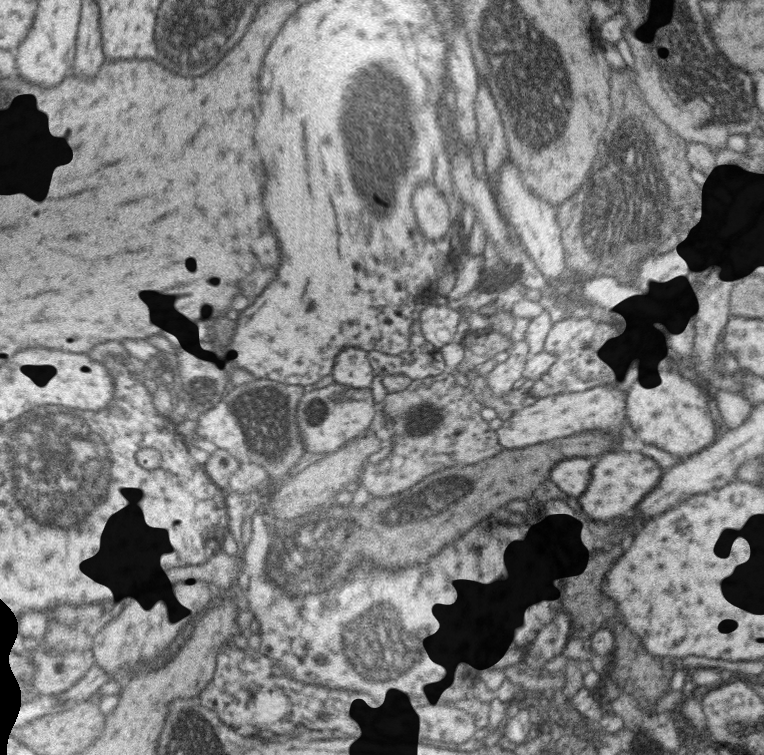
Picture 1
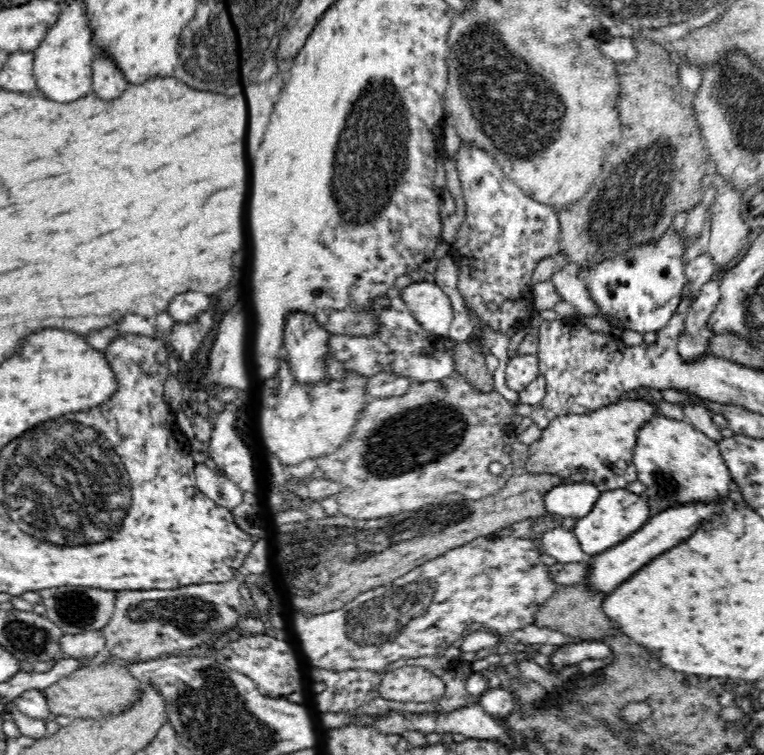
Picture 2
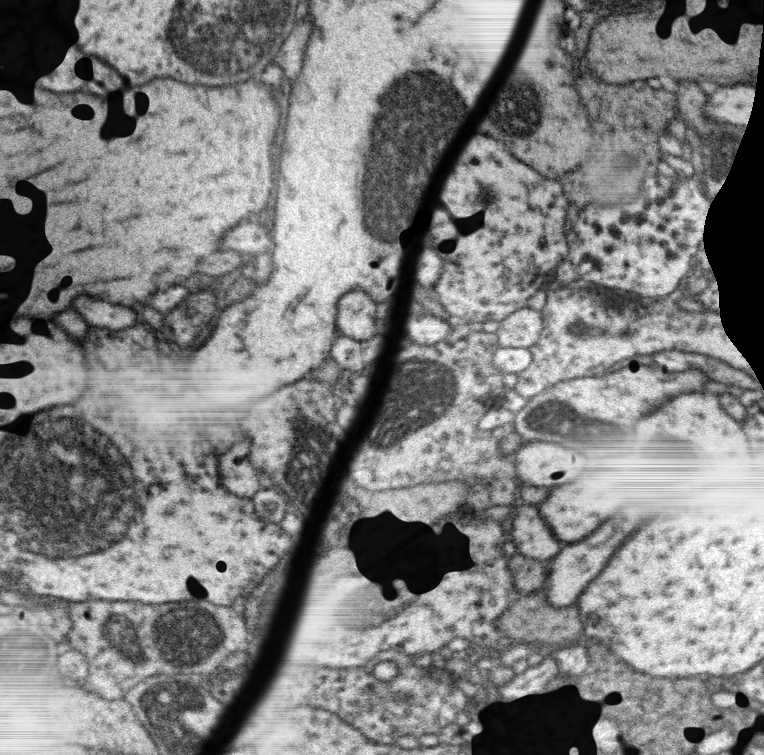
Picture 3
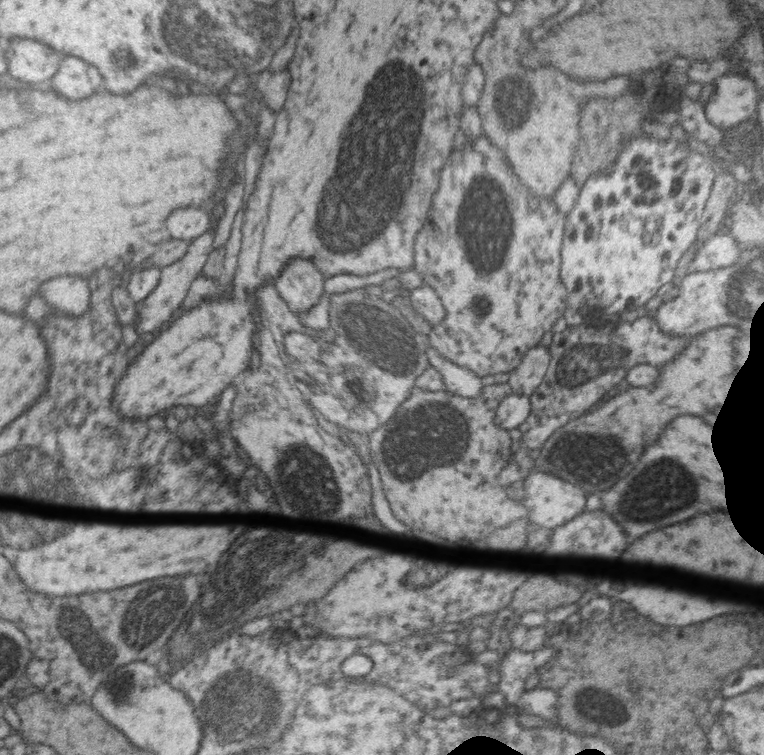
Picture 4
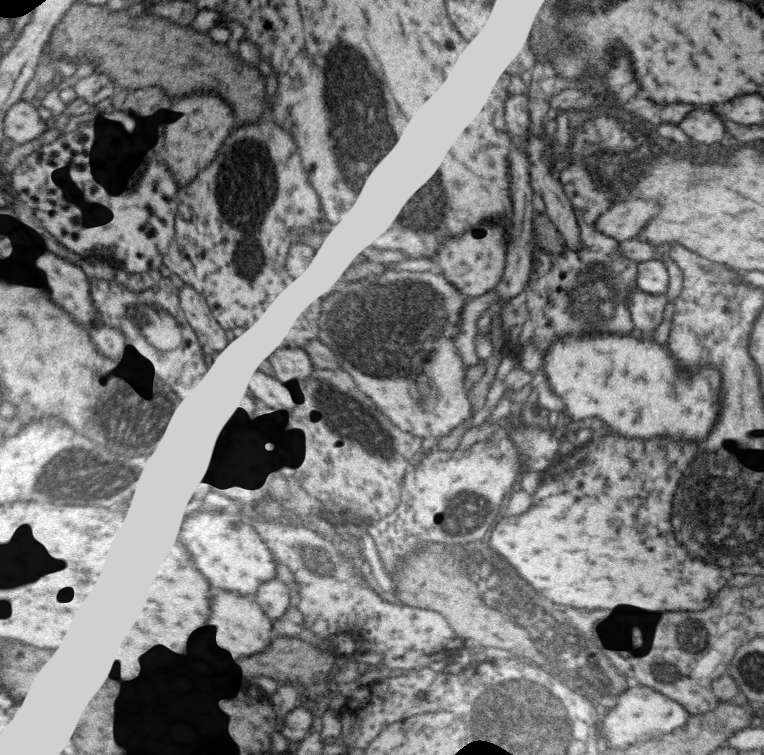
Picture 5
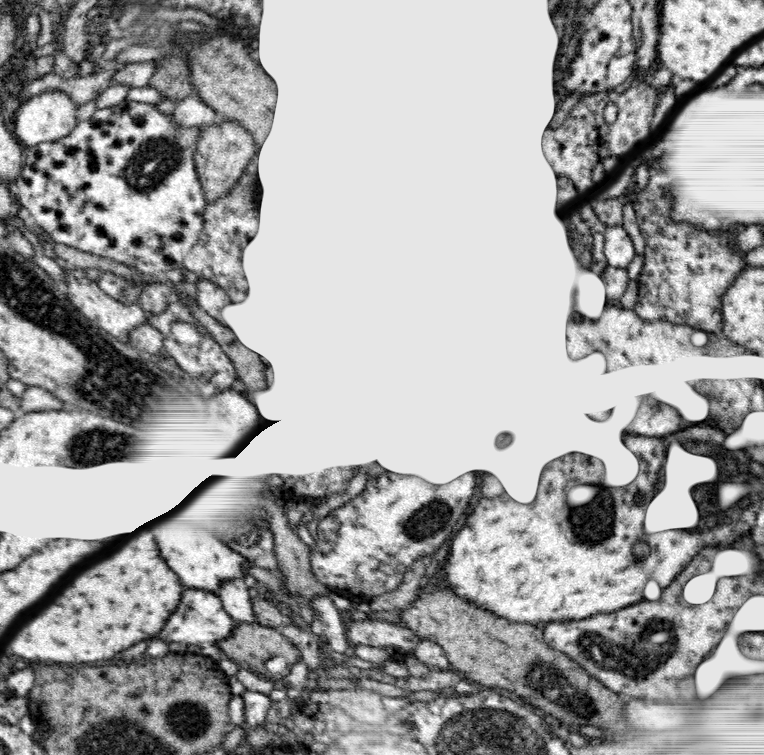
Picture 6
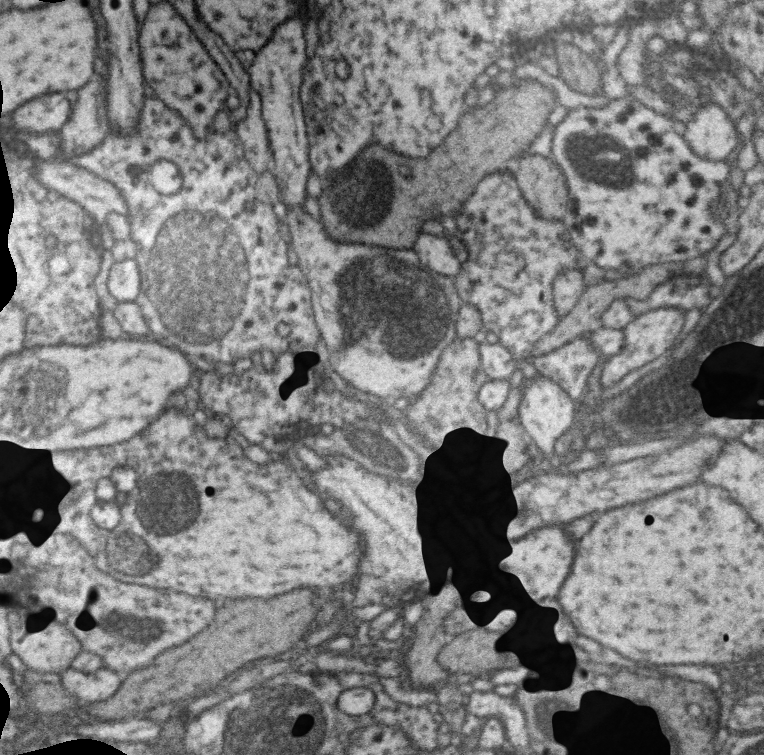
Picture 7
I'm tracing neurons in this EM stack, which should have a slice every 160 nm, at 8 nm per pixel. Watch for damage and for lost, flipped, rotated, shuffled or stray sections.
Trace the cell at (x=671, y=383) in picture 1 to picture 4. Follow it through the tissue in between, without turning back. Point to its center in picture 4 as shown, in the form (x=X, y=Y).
(x=696, y=468)

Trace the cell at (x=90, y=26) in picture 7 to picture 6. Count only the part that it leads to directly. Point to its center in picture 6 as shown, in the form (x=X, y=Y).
(x=707, y=29)

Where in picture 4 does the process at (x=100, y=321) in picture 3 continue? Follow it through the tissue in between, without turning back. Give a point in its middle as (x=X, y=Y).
(x=69, y=296)

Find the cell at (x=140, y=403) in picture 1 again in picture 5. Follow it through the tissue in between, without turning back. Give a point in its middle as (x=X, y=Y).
(x=628, y=530)

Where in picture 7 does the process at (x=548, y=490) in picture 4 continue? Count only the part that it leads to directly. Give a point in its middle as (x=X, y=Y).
(x=547, y=413)

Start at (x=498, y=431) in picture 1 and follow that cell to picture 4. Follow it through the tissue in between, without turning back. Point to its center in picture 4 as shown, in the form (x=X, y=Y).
(x=596, y=449)

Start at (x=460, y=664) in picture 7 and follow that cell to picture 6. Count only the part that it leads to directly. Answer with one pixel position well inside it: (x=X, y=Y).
(x=251, y=643)

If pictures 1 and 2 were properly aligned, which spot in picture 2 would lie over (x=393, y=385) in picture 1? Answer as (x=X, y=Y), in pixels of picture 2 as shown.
(x=368, y=397)

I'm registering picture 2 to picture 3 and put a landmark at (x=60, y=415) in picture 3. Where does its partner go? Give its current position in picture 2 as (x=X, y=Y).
(x=68, y=413)

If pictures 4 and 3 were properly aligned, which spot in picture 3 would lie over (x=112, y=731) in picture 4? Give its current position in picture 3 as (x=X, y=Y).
(x=155, y=736)

